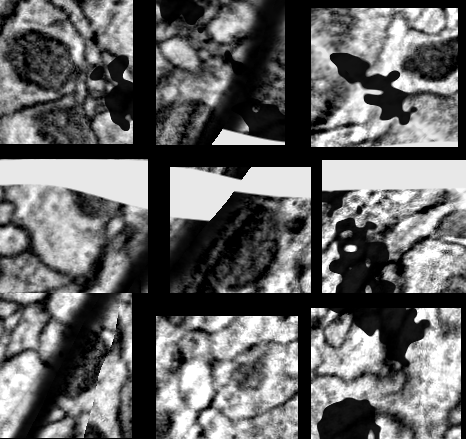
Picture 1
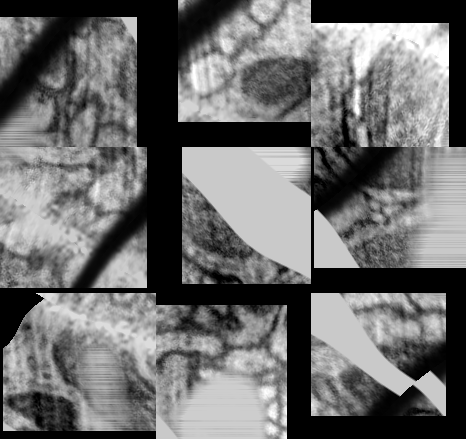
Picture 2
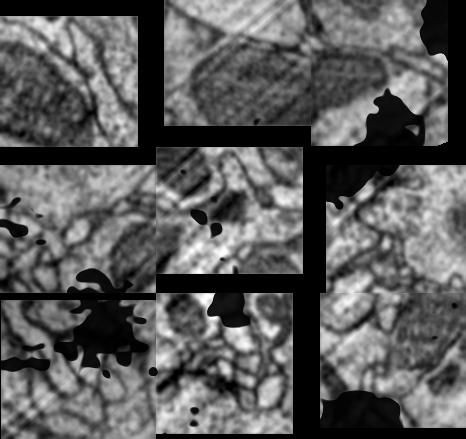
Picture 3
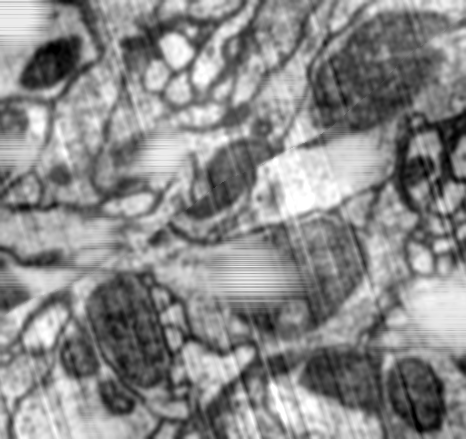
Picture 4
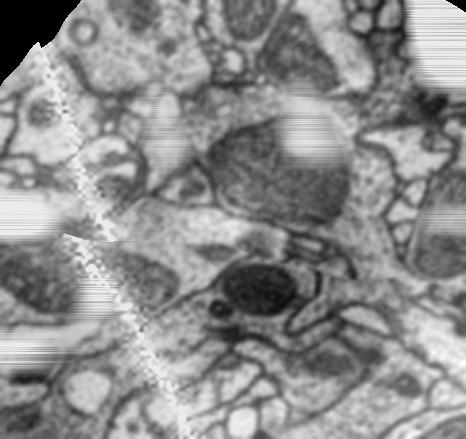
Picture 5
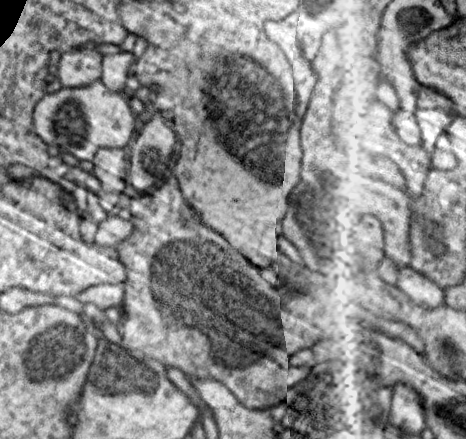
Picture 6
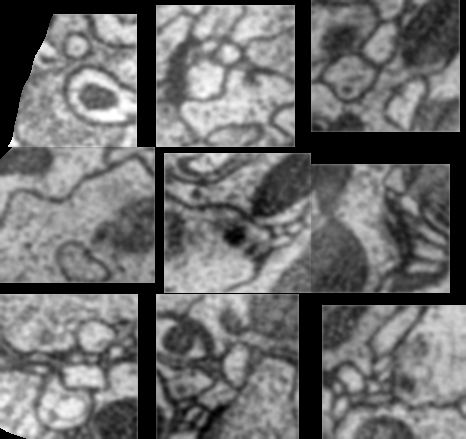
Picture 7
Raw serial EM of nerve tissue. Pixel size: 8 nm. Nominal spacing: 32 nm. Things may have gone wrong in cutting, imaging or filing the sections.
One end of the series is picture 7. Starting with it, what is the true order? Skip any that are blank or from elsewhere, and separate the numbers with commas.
7, 2, 1, 6, 3, 4, 5

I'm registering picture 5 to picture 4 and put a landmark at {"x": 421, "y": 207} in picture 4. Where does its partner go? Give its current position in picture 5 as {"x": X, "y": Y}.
{"x": 136, "y": 155}

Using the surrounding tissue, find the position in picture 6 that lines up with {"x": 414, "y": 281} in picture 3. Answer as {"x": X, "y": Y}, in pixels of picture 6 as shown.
{"x": 133, "y": 93}

